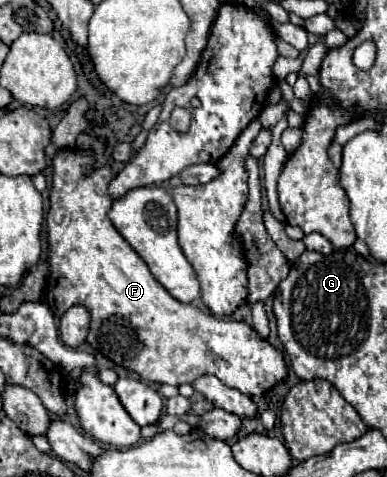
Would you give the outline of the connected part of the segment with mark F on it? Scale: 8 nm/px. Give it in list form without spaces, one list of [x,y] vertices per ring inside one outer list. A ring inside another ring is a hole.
[[[62,149],[54,157],[54,181],[50,191],[50,211],[46,217],[50,277],[42,295],[42,301],[50,305],[50,311],[56,317],[62,317],[72,305],[90,309],[90,331],[86,335],[86,343],[116,365],[128,369],[130,373],[136,373],[148,383],[168,383],[180,387],[184,383],[194,383],[202,375],[214,375],[226,387],[238,389],[248,397],[260,397],[270,387],[280,383],[288,373],[284,355],[268,341],[262,341],[250,325],[242,321],[220,319],[202,313],[190,303],[180,303],[152,277],[148,265],[124,241],[124,237],[108,219],[108,211],[112,207],[112,197],[108,193],[110,179],[110,167],[102,167],[96,171],[92,169],[90,153]]]

